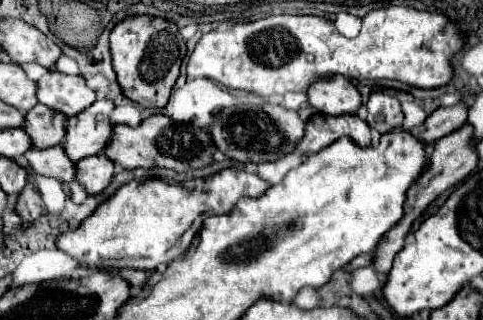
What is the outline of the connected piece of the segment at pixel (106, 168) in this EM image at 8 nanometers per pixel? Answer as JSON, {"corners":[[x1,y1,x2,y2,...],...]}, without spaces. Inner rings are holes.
{"corners":[[105,154,89,156,77,162,77,180,85,184,89,194,101,194,113,180,115,164]]}

